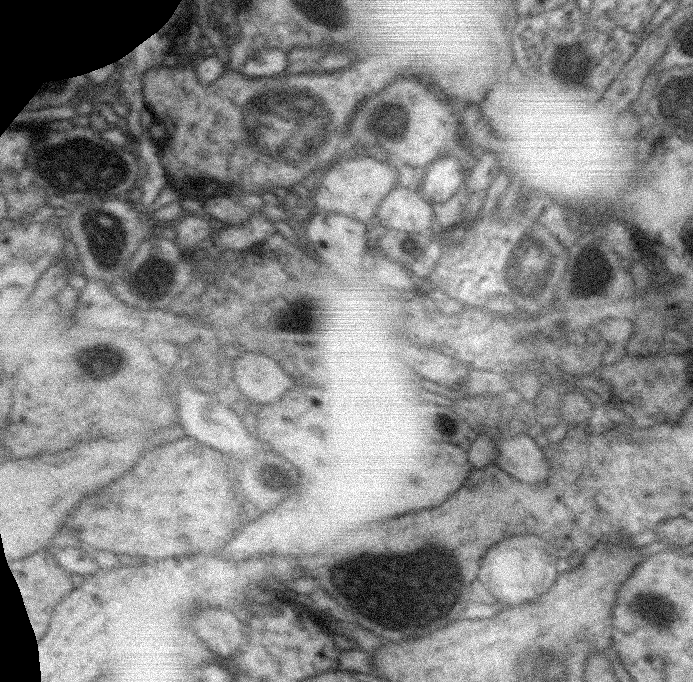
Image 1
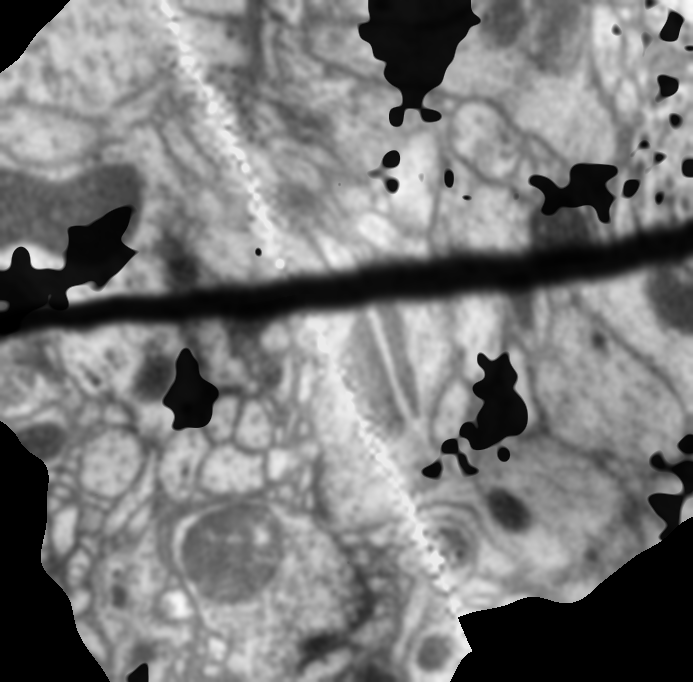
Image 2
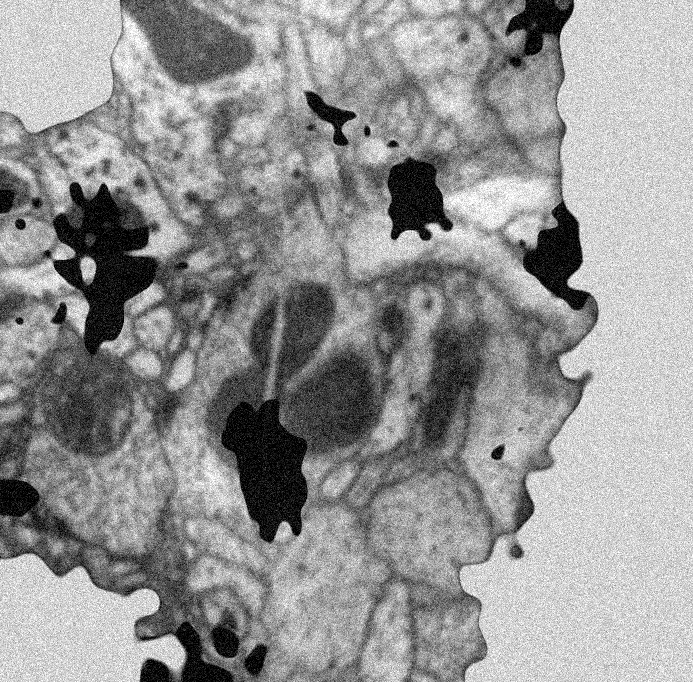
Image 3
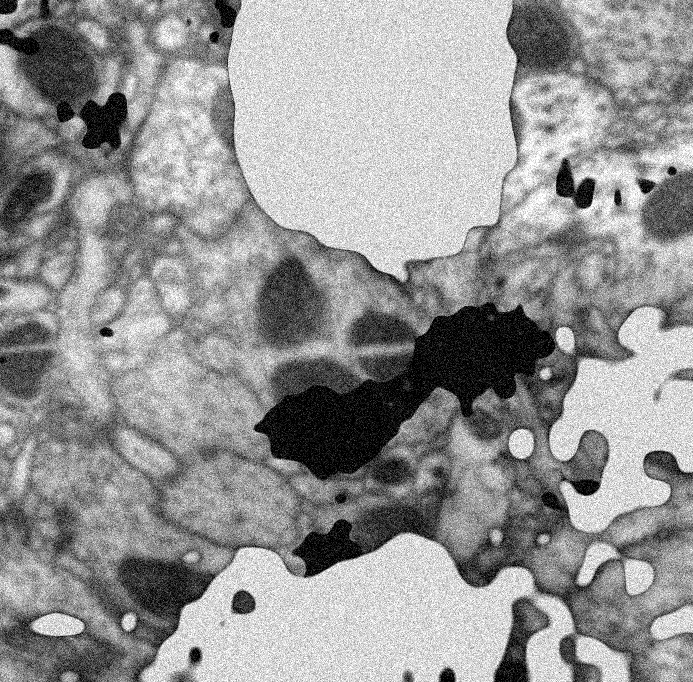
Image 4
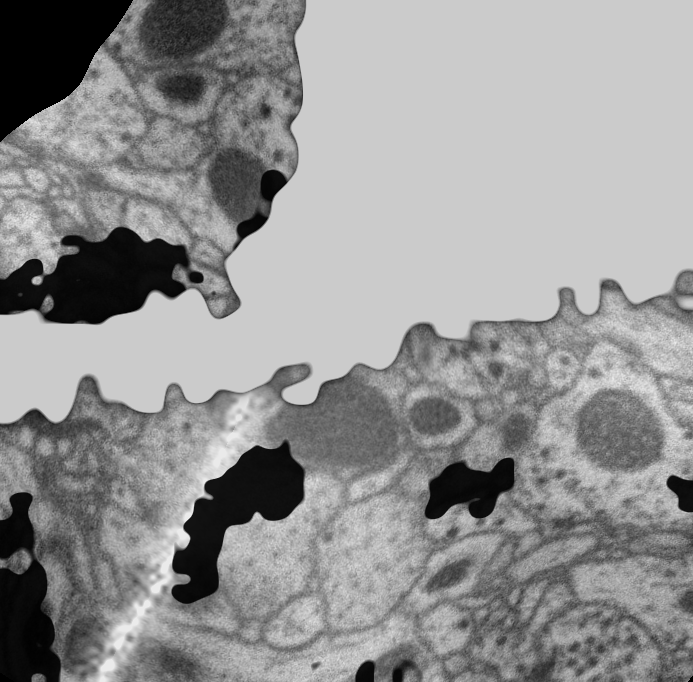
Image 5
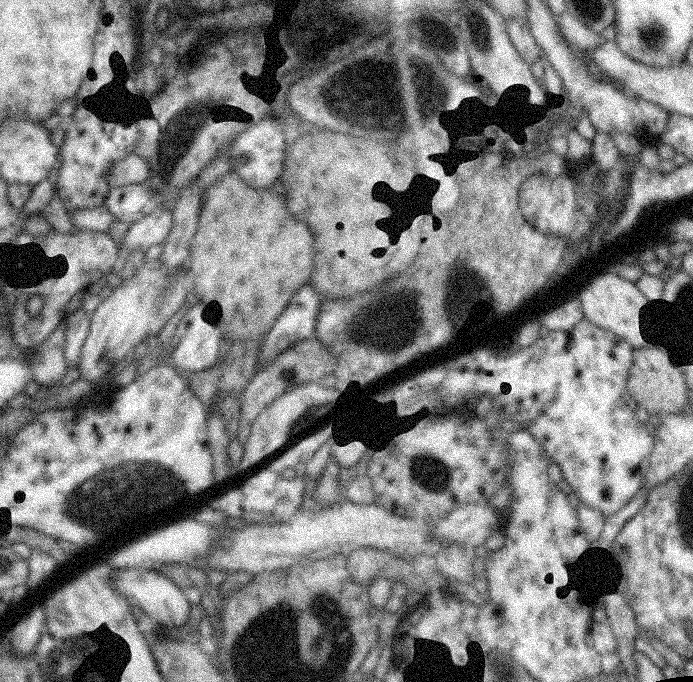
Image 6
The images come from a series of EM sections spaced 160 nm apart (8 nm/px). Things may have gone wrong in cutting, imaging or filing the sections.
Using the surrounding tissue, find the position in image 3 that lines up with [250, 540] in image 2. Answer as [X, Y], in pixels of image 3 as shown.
[104, 407]

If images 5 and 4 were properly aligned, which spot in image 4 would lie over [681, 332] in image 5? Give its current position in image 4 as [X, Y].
[643, 601]

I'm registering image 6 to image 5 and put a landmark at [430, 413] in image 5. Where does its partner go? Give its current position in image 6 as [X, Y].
[290, 370]

